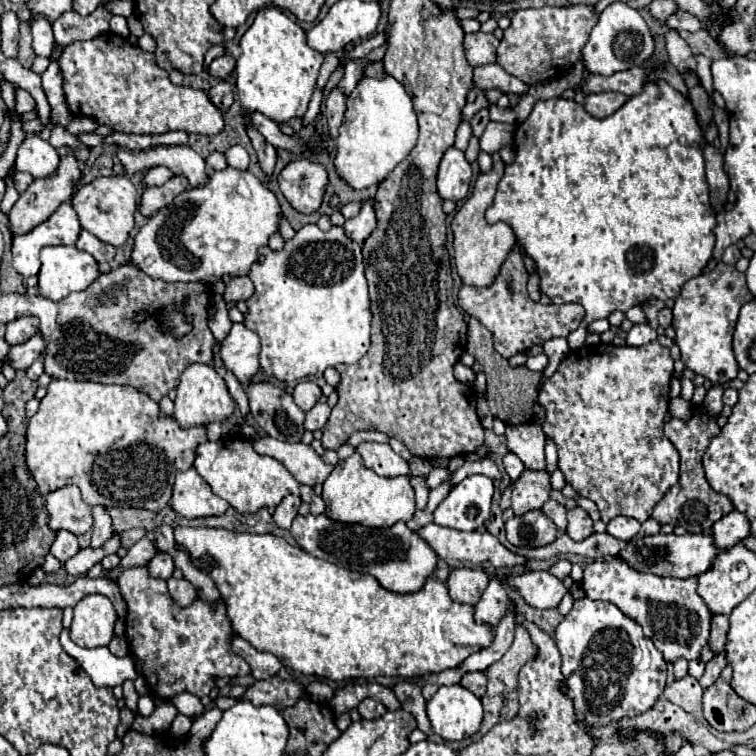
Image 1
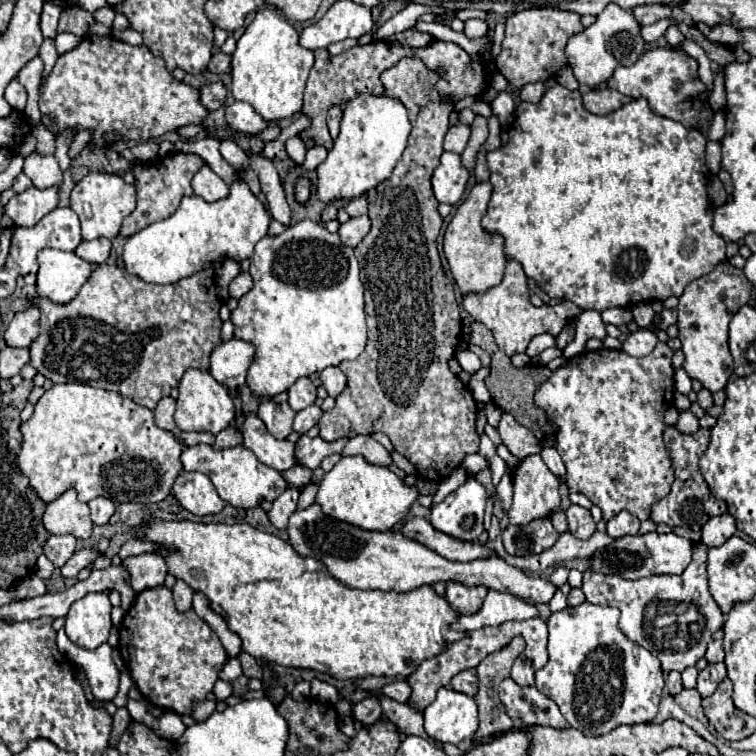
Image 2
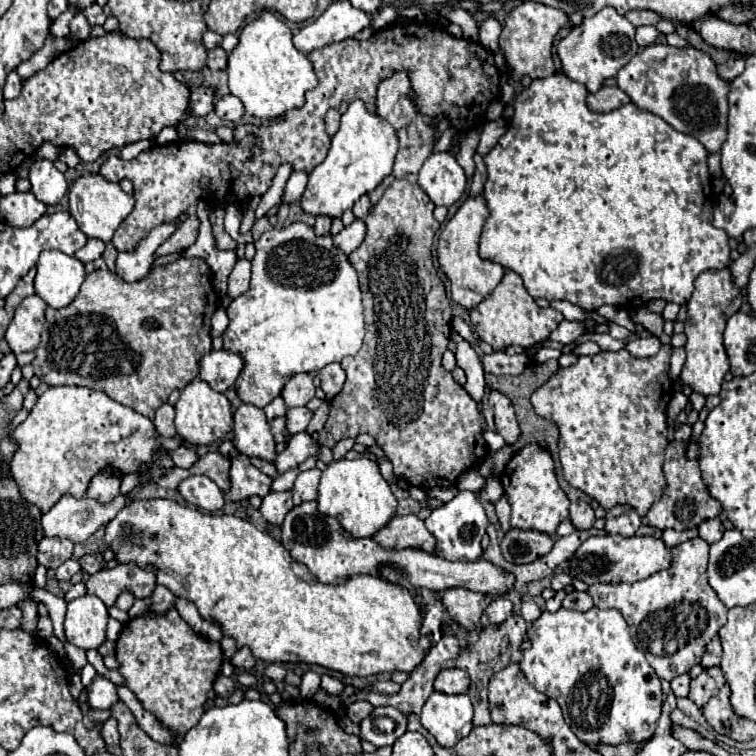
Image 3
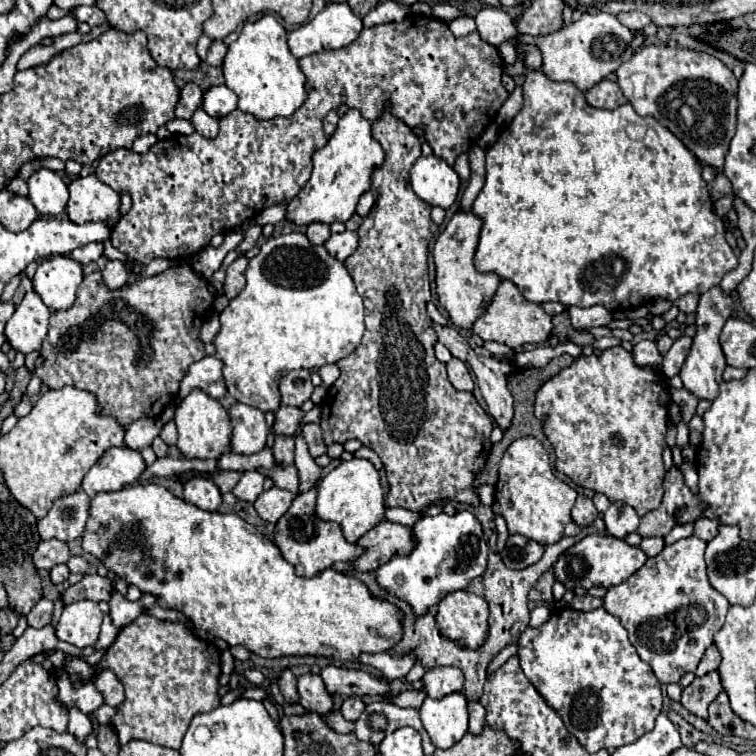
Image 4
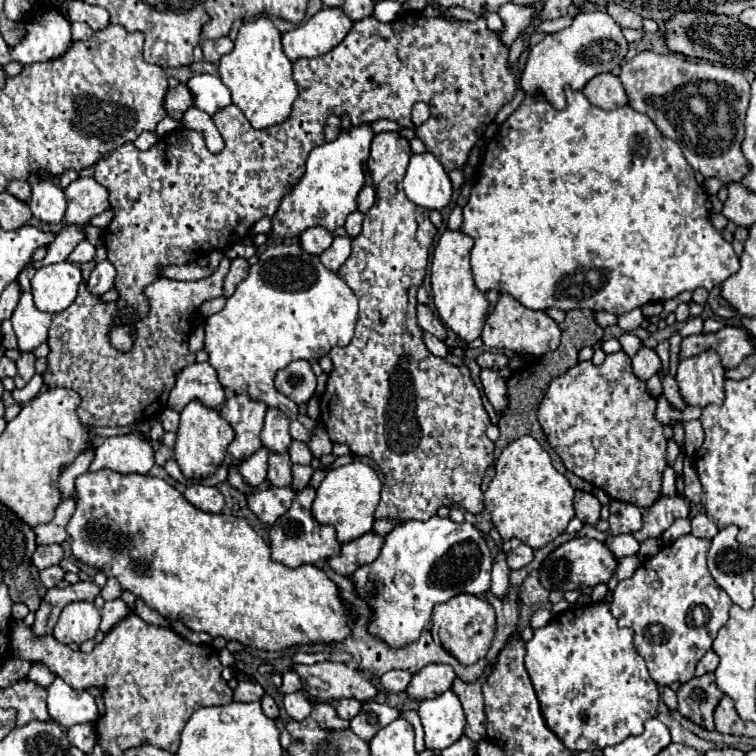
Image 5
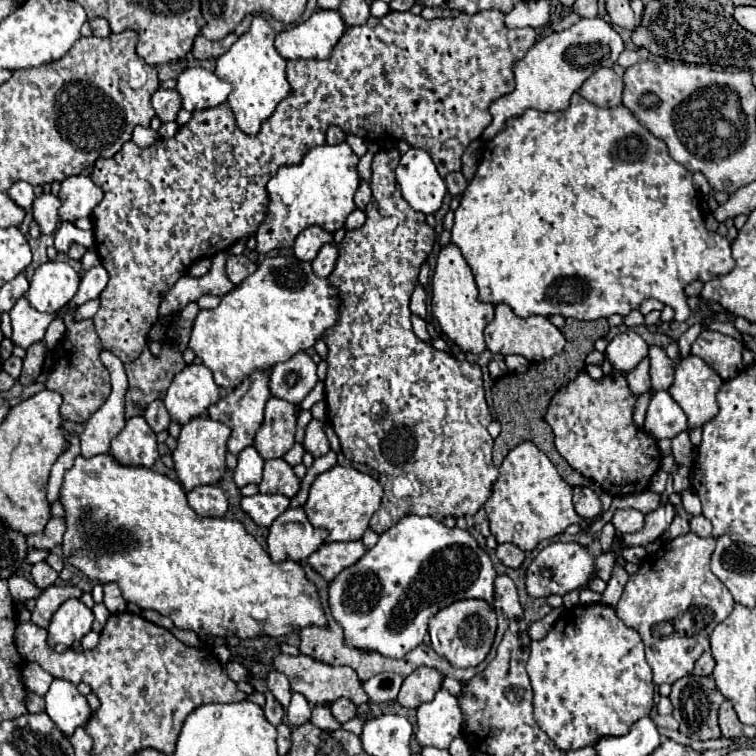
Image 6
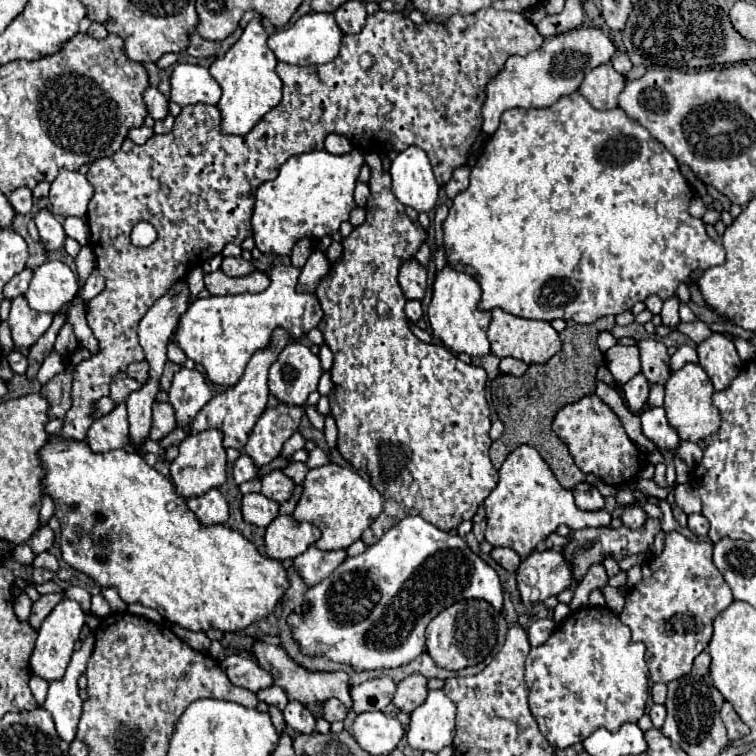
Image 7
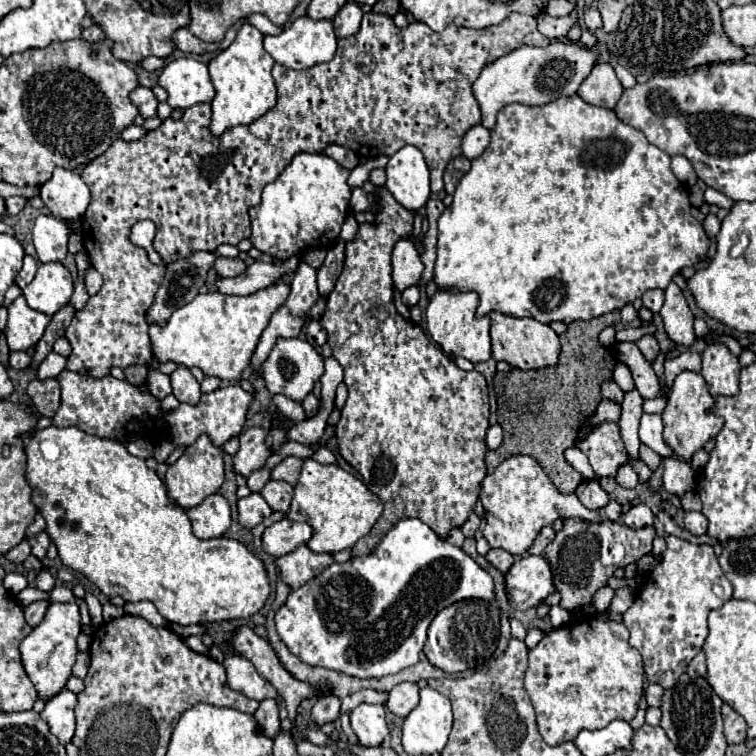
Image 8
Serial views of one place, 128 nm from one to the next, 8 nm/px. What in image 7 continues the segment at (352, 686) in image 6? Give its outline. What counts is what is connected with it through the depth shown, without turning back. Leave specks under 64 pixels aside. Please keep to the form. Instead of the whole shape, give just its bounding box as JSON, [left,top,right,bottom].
[252,640,352,710]

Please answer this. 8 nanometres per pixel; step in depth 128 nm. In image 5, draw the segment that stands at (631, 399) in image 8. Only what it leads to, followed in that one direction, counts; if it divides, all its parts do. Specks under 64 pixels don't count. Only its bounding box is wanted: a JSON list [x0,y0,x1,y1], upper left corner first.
[632,348,660,380]

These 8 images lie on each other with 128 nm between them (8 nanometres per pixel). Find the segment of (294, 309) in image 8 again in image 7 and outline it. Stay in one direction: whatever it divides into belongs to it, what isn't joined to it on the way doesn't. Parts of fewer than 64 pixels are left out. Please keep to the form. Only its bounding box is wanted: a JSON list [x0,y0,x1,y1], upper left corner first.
[186,250,328,450]

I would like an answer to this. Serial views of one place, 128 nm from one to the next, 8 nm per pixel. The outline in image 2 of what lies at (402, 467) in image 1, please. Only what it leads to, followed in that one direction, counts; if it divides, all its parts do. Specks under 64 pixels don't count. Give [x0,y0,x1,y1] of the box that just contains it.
[340,436,390,466]

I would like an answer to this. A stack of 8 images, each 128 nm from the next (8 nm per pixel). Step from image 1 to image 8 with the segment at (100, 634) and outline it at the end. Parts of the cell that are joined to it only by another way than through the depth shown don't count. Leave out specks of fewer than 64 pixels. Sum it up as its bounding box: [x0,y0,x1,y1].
[20,602,82,702]

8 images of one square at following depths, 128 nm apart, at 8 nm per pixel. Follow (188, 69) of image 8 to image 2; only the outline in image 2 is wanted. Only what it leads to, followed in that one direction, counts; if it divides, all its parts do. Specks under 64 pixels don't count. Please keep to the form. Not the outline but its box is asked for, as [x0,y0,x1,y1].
[224,102,268,134]

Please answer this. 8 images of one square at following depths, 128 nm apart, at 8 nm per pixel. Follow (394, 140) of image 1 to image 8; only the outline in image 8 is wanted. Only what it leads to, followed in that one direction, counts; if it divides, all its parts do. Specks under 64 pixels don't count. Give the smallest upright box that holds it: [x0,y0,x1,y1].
[250,154,350,260]

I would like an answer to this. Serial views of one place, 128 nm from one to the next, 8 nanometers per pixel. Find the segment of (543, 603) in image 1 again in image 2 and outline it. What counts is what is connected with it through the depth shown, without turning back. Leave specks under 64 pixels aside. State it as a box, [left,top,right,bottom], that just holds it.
[288,504,556,604]

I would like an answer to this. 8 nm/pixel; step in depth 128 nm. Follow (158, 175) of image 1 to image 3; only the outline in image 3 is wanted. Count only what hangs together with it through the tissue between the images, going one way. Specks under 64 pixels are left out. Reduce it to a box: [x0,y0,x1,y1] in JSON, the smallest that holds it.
[70,174,134,242]

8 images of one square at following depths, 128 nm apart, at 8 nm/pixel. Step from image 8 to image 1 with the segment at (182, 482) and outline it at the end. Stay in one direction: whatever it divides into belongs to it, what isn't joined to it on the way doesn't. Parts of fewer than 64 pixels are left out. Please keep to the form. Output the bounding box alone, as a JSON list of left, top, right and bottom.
[174,364,236,428]

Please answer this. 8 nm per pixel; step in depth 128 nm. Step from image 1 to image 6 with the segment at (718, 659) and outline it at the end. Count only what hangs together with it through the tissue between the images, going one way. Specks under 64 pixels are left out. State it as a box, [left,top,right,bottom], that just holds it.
[670,674,724,740]

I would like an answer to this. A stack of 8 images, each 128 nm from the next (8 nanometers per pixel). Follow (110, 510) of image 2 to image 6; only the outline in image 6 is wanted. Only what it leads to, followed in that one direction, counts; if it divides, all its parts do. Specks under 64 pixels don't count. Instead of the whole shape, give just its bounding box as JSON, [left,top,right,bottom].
[110,414,160,468]

